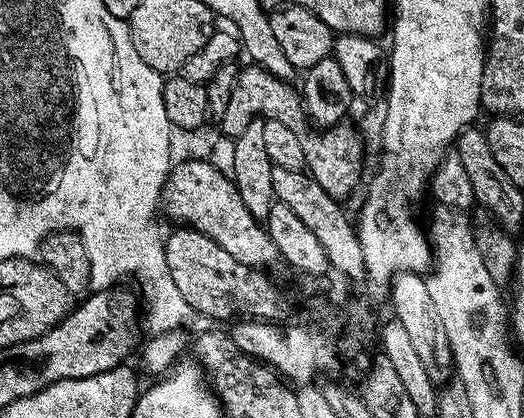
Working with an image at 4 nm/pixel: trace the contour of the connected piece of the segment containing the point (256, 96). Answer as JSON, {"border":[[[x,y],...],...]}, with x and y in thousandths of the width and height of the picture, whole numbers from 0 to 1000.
{"border":[[[490,158],[475,160],[464,160],[456,170],[450,206],[443,206],[443,234],[420,282],[422,323],[448,328],[466,321],[473,292],[494,282],[542,292],[542,301],[550,301],[550,311],[557,311],[557,321],[565,321],[580,349],[582,409],[588,419],[611,435],[615,452],[626,455],[635,478],[658,481],[658,469],[672,467],[691,431],[695,328],[689,313],[677,299],[674,306],[666,292],[651,292],[620,311],[595,311],[584,285],[584,261],[576,256],[571,213],[559,199],[511,177],[511,167]]]}

